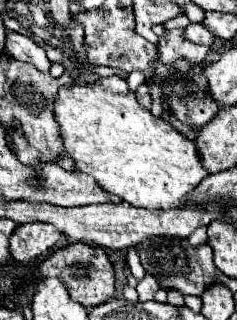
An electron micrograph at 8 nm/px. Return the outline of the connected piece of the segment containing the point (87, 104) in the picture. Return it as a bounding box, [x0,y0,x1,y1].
[54,75,208,209]

